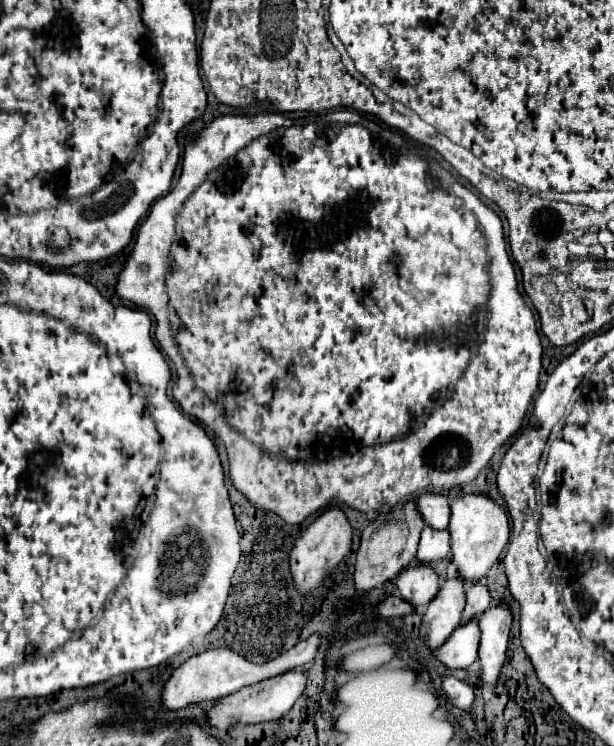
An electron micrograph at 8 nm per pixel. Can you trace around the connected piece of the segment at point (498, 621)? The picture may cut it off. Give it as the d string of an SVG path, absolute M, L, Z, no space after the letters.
M489 607L479 619L479 629L481 629L479 681L495 689L505 661L507 639L511 629L511 611L507 607Z

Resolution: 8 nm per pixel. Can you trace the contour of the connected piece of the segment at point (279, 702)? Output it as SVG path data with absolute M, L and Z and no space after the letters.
M289 671L289 673L277 675L277 677L265 679L257 685L243 687L233 695L227 695L221 701L215 701L211 705L211 711L209 711L209 721L211 721L211 725L215 725L219 729L229 729L235 723L247 725L247 723L263 723L263 721L279 719L303 695L305 685L307 685L307 671Z

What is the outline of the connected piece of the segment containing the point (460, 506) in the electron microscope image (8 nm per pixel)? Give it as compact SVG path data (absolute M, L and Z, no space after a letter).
M465 495L457 497L451 503L451 561L457 569L457 575L465 581L465 585L479 583L493 563L499 559L503 547L507 545L509 525L505 511L485 495Z

